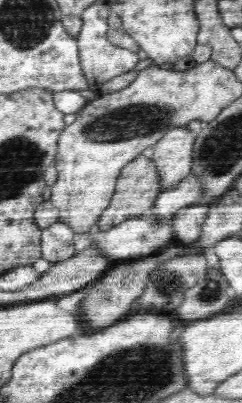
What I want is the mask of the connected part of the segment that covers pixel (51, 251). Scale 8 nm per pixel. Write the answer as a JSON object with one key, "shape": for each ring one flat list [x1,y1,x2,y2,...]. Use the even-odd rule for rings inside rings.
{"shape":[[62,221,41,228,41,254,52,263,64,261,74,256,74,230]]}

